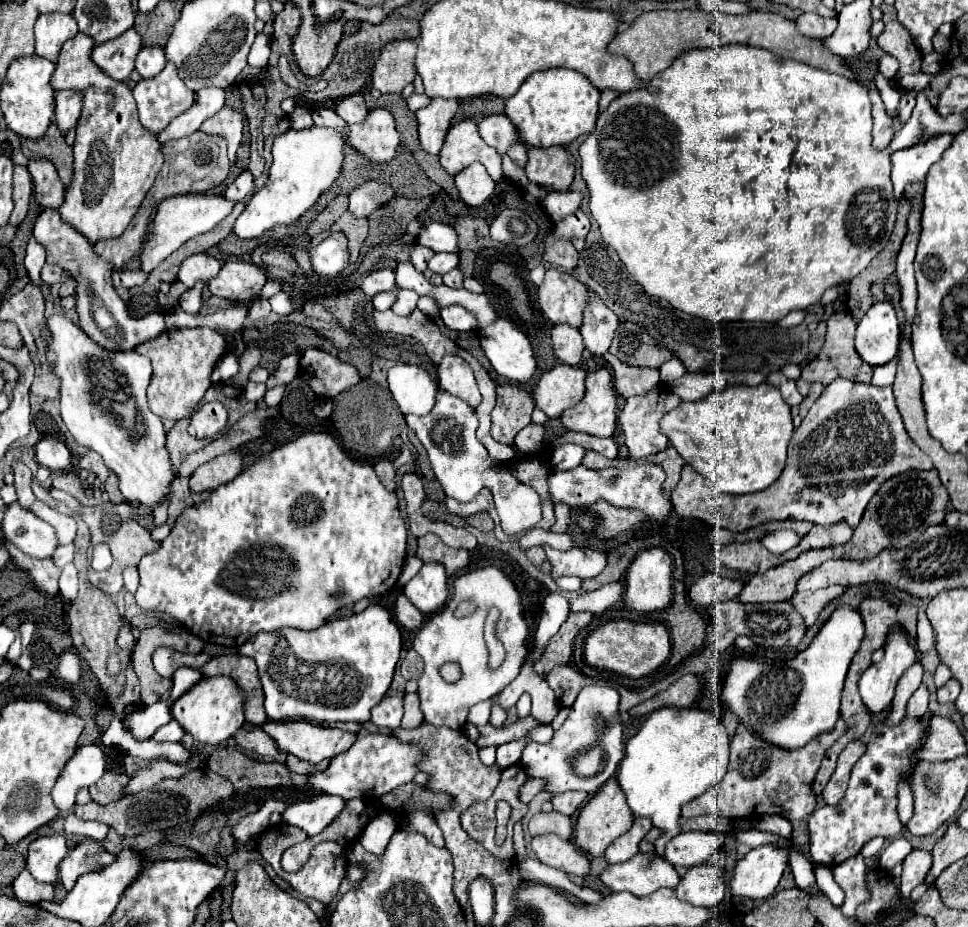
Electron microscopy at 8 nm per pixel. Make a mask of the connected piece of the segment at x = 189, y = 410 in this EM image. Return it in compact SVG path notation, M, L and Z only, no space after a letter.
M173 328L139 344L135 350L147 356L153 366L151 384L147 388L151 410L159 418L177 422L193 414L209 388L209 376L217 360L225 354L225 336L211 328Z

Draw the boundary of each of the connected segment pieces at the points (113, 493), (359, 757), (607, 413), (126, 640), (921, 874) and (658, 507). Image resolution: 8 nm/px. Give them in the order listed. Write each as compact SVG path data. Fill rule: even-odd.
M111 474L111 476L107 478L107 482L105 482L105 490L107 490L107 494L109 494L109 500L111 500L111 502L125 502L125 500L123 500L123 496L121 496L121 492L119 492L117 476L115 476L115 474Z
M367 734L359 738L347 752L335 756L331 760L331 766L325 772L311 774L311 788L341 796L343 800L349 798L361 798L361 800L373 800L379 798L393 788L407 784L413 780L413 776L419 772L417 764L421 762L425 754L415 744L405 744L393 738L391 734Z
M601 368L585 378L585 396L579 404L561 414L567 430L585 432L591 436L611 436L617 422L617 402L611 374Z
M125 626L125 628L119 632L119 636L117 636L117 646L133 652L133 644L135 644L135 638L133 638L133 634L131 634L131 628Z
M913 850L903 860L903 874L901 874L901 896L903 898L907 898L915 886L923 884L929 868L931 868L931 854L927 850Z
M641 464L641 466L629 468L629 470L605 468L599 472L589 470L585 466L577 466L567 472L551 470L547 484L549 484L549 494L551 494L553 504L567 504L575 510L575 508L587 508L593 502L597 502L599 498L603 498L617 508L637 508L637 510L647 512L649 518L653 518L653 520L663 520L669 516L669 512L673 508L671 500L665 498L665 494L663 494L663 480L665 480L665 472L657 464L655 466Z

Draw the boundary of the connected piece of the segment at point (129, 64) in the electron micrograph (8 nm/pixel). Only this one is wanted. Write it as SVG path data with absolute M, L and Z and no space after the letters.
M131 28L125 36L105 42L91 50L91 60L113 80L127 80L135 68L135 56L143 48L141 36Z

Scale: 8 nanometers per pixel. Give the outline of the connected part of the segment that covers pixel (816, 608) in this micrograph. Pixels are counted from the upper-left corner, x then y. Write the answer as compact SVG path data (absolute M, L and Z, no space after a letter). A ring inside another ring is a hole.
M827 586L823 590L815 590L815 592L797 592L797 594L793 594L793 598L789 598L789 602L803 616L803 622L807 626L813 626L815 618L823 610L823 606L829 600L833 600L835 596L843 594L843 590L845 590L843 586Z

